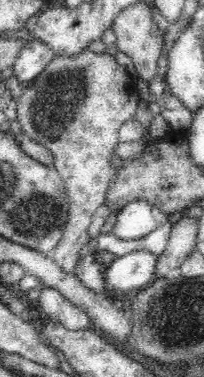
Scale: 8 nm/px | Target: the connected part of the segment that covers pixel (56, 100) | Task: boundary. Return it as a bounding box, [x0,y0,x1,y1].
[16,51,140,272]

